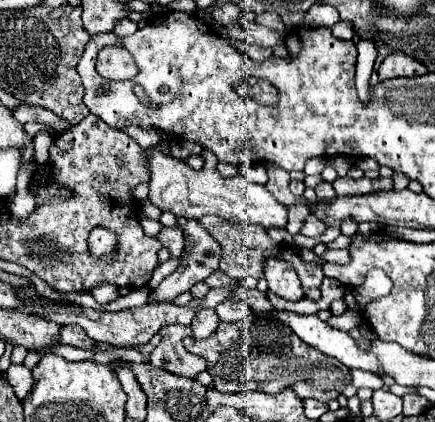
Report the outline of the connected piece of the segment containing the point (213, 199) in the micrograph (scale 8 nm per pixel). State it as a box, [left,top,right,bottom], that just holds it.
[147,148,287,228]

